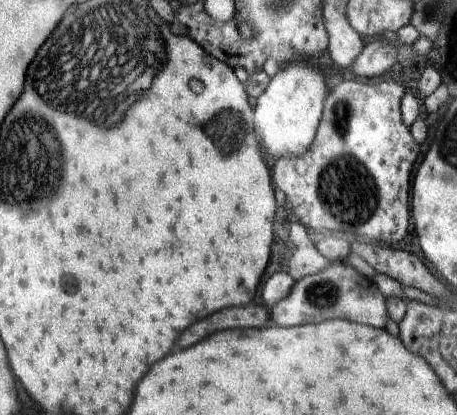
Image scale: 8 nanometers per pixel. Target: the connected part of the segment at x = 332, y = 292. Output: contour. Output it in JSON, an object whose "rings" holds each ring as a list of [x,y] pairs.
{"rings":[[[336,260],[326,269],[299,279],[290,293],[272,307],[270,317],[276,325],[286,327],[344,319],[382,329],[390,319],[385,299],[373,279],[358,273],[346,260]]]}

